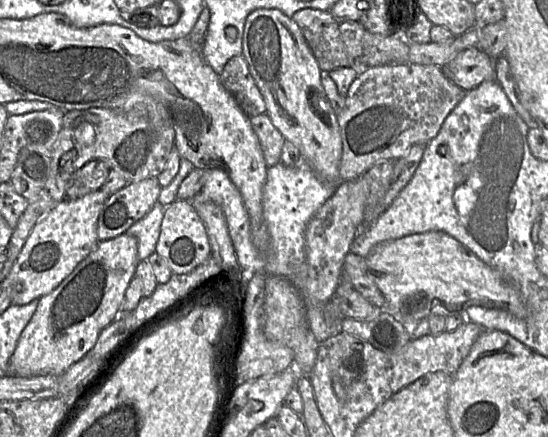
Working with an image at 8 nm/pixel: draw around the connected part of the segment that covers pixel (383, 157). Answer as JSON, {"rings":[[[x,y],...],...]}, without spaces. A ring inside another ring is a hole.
{"rings":[[[397,63],[366,69],[351,84],[346,95],[345,108],[337,115],[342,138],[340,181],[355,180],[381,162],[402,158],[414,145],[428,144],[438,135],[445,119],[466,92],[446,76],[443,68],[436,65]]]}

